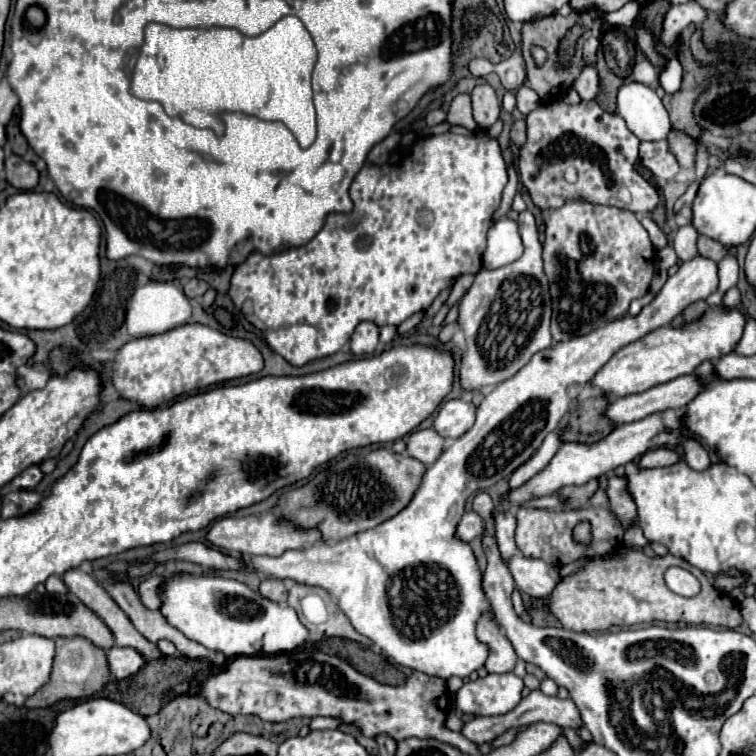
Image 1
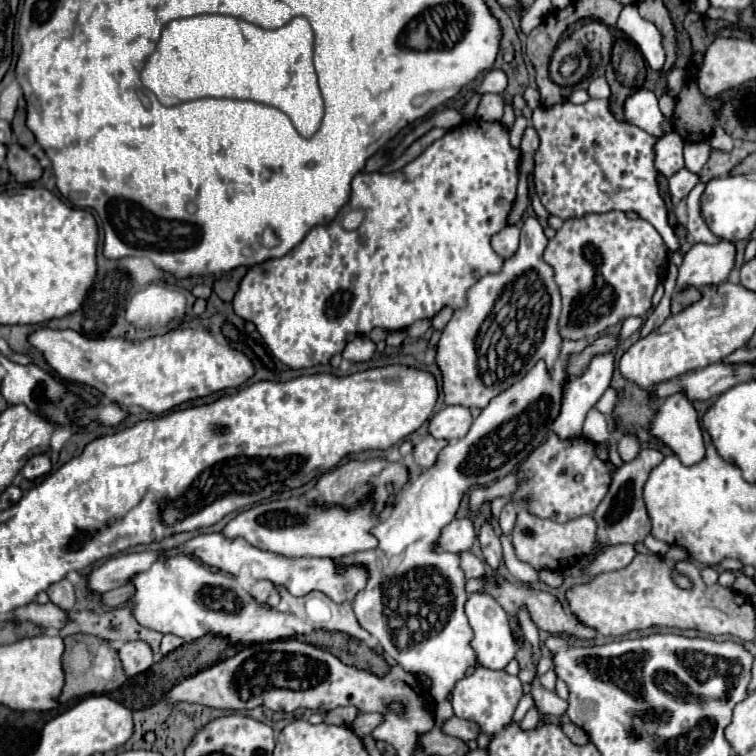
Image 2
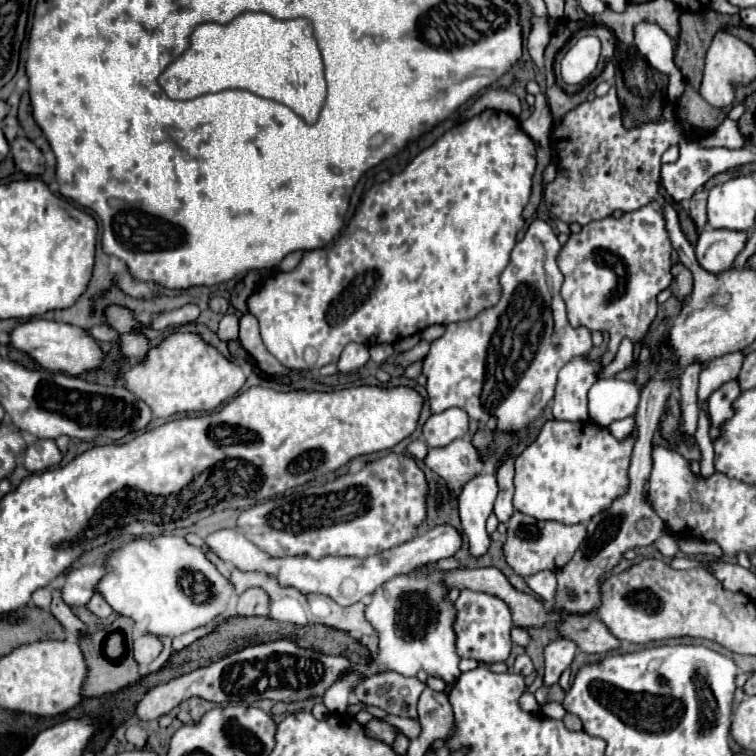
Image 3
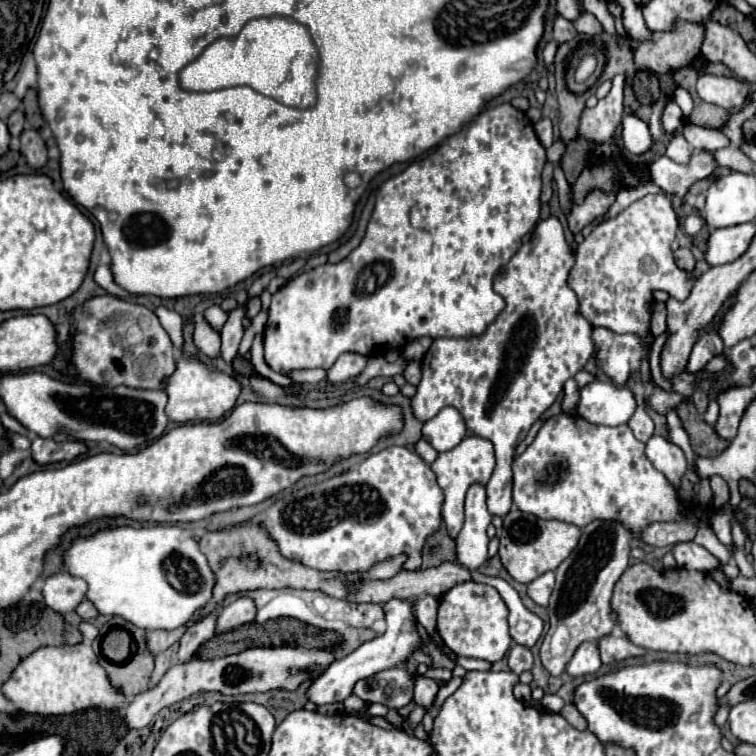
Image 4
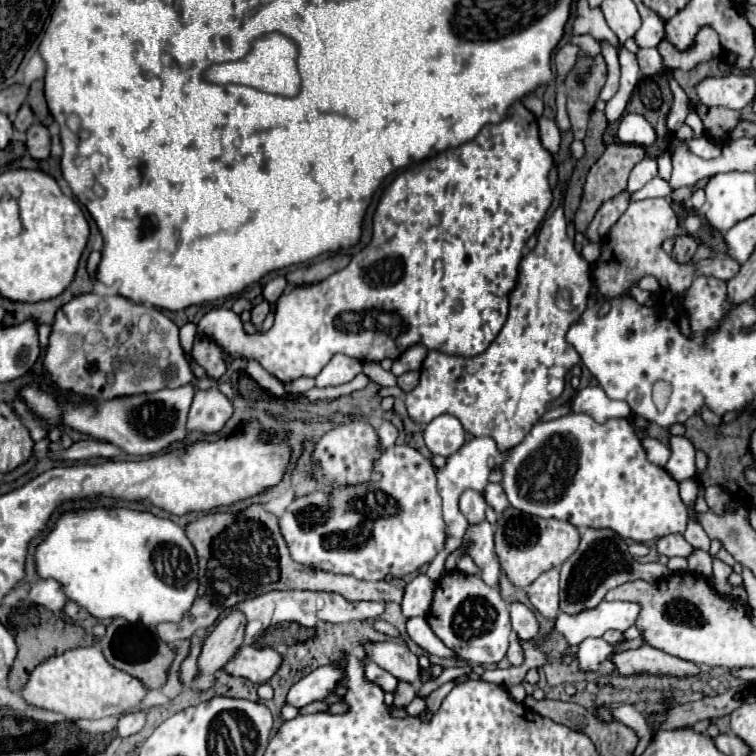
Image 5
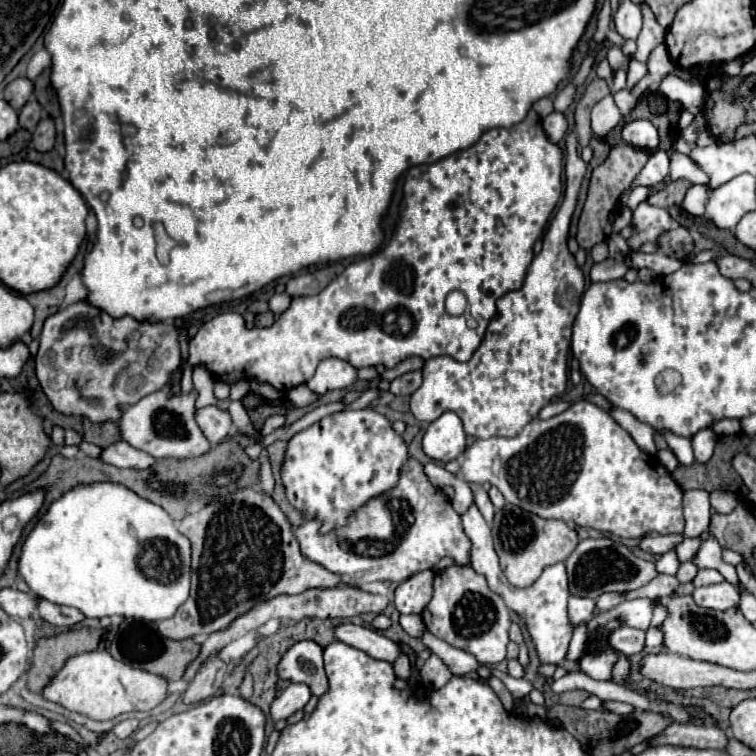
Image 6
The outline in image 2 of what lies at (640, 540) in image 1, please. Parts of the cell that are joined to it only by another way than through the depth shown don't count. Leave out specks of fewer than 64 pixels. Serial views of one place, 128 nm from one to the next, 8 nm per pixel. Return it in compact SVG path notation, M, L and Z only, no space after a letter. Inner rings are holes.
M646 536L642 544L644 544L644 546L646 546L650 552L654 552L654 554L658 554L658 556L664 556L664 554L666 554L666 550L670 548L668 544L664 544L664 542L656 540L654 536Z

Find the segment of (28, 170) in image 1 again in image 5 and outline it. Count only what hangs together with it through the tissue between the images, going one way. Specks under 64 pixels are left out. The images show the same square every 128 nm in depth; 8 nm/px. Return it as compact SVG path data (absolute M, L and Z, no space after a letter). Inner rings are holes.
M34 122L28 128L26 148L34 160L44 160L50 156L50 136L48 136L48 130L40 122Z

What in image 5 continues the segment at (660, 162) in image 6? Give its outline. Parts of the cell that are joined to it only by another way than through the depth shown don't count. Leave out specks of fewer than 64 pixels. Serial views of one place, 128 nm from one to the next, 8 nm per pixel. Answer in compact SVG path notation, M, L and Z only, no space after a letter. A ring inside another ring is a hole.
M644 158L642 162L638 162L632 172L630 172L630 180L628 180L628 192L636 192L640 190L646 182L650 182L654 176L658 174L658 166L656 166L656 160L652 158Z

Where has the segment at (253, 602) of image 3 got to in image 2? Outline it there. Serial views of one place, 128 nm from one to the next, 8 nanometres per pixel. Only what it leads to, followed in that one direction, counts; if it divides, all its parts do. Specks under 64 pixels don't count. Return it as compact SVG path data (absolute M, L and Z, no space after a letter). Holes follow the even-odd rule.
M260 580L260 582L256 582L252 588L250 588L250 594L258 600L258 602L266 602L268 606L278 606L278 602L280 602L280 594L278 594L278 586L276 584L272 584L272 582L268 582L268 580Z

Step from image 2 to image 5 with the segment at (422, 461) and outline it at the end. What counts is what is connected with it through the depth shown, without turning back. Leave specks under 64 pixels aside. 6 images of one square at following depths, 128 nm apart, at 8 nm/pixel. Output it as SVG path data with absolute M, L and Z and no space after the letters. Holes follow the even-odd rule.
M566 414L562 418L550 422L536 422L522 444L508 450L506 454L496 448L496 442L488 436L472 438L466 442L456 454L446 458L446 464L436 470L438 490L444 500L444 522L446 522L446 542L444 550L432 560L428 568L428 578L436 580L444 570L444 562L448 554L452 554L466 534L468 522L458 508L458 498L464 490L484 492L488 484L490 472L502 466L504 470L504 492L508 494L510 504L526 514L534 514L540 518L558 518L566 520L574 526L592 526L592 528L610 528L622 538L630 538L634 542L650 542L668 534L682 534L688 524L688 510L680 500L678 482L660 466L654 466L646 460L646 452L642 448L640 438L634 432L630 420L608 420L608 424L598 424L590 416L584 414Z

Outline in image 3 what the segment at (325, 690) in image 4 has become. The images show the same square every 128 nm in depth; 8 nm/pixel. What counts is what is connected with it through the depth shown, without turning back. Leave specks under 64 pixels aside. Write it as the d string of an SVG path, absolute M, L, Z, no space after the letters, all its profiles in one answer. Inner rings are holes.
M426 564L408 574L394 576L376 588L370 602L366 604L364 616L370 624L376 624L376 632L380 636L380 652L376 660L364 666L364 672L360 666L352 666L352 670L348 670L332 688L328 688L322 698L326 708L332 714L344 714L348 708L348 696L362 680L362 676L372 676L384 670L392 670L402 676L416 676L418 670L426 670L430 676L442 678L448 686L452 686L460 676L460 656L456 652L454 632L456 606L446 598L446 594L448 588L444 586L444 572L436 570L434 564Z

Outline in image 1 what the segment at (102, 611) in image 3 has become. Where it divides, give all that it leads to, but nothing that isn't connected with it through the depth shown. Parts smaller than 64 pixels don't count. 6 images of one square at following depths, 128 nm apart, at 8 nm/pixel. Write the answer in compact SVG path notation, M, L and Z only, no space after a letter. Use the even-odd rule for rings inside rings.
M154 576L154 578L148 578L144 580L140 586L138 586L138 594L142 598L142 602L150 608L150 610L158 610L162 606L162 598L158 598L158 586L164 582L162 576Z

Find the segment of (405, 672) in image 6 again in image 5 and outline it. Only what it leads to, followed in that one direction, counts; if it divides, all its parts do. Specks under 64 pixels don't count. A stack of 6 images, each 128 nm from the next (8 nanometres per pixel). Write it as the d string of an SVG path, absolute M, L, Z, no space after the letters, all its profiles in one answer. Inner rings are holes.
M400 682L400 688L396 690L396 696L394 696L394 708L398 708L398 710L406 708L414 700L416 690L418 690L416 684L404 684L404 682Z

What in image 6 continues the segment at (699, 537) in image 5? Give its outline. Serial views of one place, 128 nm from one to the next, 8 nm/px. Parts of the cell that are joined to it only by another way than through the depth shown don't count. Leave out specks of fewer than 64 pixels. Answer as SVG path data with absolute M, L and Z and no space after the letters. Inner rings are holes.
M688 490L683 494L684 538L697 538L708 530L711 517L710 494L706 490Z

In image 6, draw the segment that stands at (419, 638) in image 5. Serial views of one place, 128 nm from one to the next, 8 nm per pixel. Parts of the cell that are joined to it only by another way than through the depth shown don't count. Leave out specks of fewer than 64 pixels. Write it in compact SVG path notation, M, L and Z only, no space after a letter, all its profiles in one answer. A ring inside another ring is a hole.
M410 614L410 616L400 616L400 626L404 628L404 632L412 638L422 638L424 634L424 622L418 614Z

